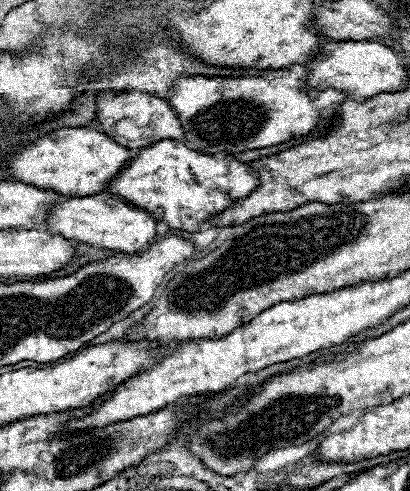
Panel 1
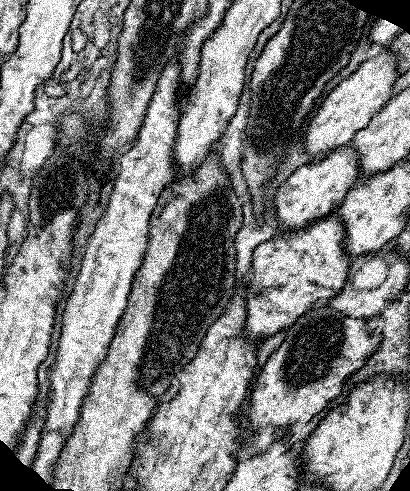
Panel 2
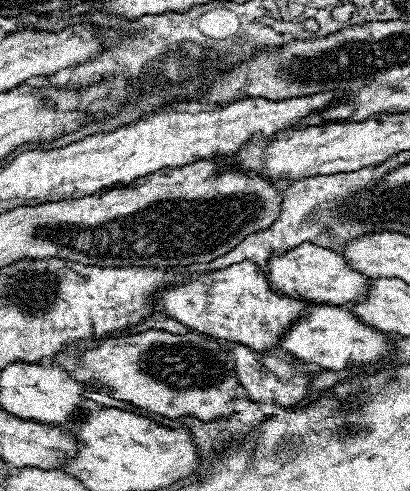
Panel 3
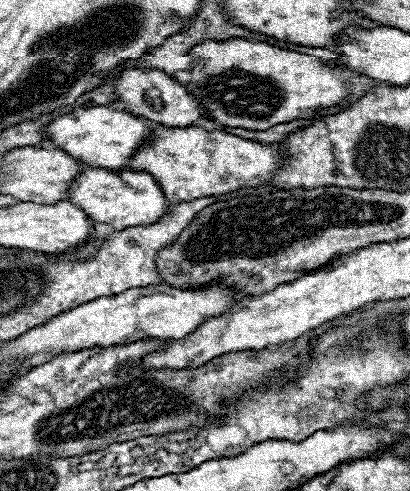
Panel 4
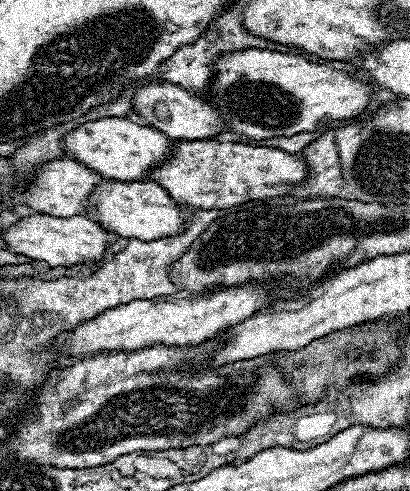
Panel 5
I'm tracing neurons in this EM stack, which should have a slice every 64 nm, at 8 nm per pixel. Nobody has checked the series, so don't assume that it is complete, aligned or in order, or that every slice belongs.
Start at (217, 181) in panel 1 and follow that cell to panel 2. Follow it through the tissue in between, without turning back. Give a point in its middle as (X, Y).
(290, 272)

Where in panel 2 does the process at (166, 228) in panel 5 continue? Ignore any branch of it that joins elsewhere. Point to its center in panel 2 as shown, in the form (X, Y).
(309, 193)

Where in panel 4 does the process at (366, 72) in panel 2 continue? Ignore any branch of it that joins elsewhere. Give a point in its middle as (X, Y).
(48, 229)

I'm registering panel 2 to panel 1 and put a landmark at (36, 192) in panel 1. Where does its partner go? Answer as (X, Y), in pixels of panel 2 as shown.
(393, 152)

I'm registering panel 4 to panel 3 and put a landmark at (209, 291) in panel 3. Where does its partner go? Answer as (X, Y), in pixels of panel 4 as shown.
(212, 171)

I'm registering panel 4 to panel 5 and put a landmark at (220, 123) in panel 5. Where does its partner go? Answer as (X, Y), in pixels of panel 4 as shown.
(214, 112)

